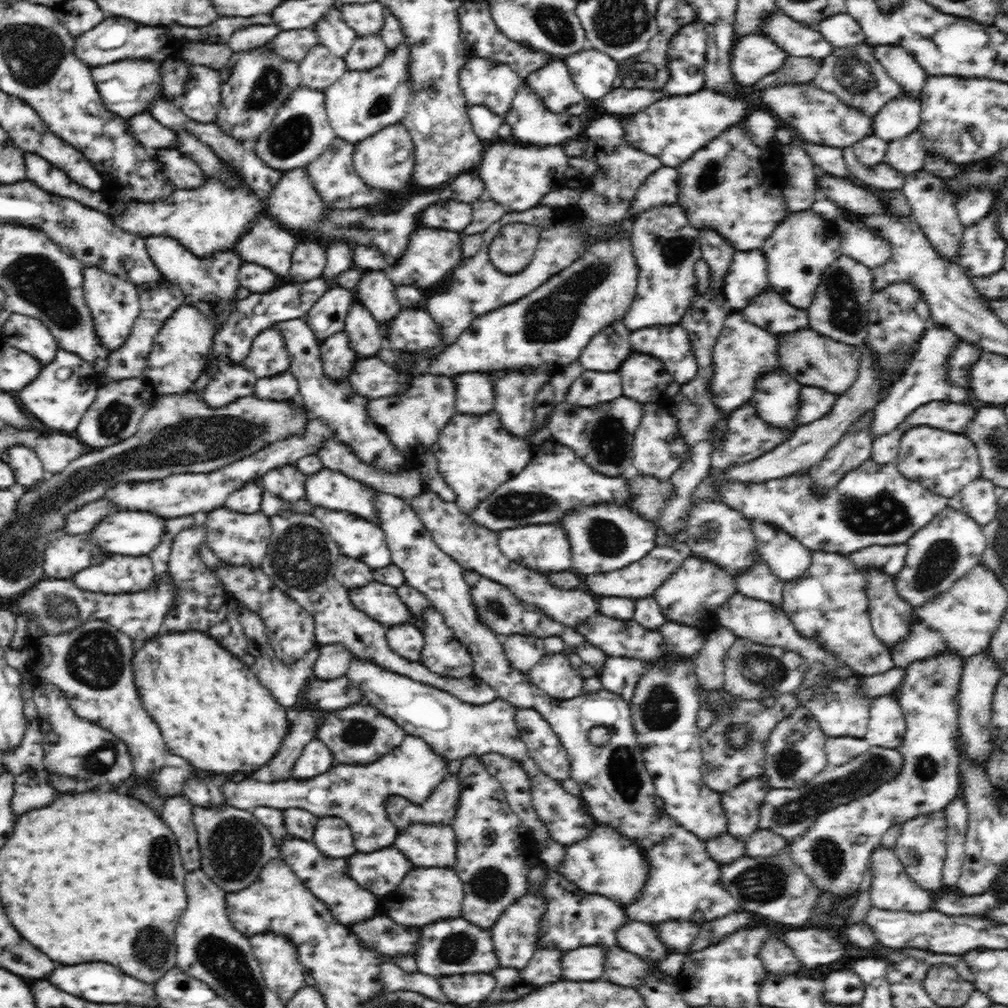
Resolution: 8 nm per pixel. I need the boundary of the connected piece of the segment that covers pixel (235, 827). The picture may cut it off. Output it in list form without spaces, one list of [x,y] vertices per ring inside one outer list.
[[[193,806],[192,818],[198,835],[201,869],[227,894],[254,883],[263,866],[277,858],[275,840],[251,811],[228,806]]]

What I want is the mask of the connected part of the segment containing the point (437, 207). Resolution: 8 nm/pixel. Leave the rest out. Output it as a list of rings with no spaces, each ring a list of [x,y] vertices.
[[[455,200],[440,201],[428,206],[422,212],[420,222],[426,228],[444,228],[462,233],[464,228],[472,222],[474,214],[472,204]]]

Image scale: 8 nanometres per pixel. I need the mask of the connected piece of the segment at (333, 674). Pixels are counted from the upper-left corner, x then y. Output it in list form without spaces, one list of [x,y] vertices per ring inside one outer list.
[[[340,644],[319,646],[319,656],[314,662],[315,677],[320,680],[332,680],[346,674],[353,654]]]

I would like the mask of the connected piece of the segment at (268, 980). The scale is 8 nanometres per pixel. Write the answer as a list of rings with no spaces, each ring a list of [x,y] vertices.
[[[276,932],[254,934],[249,941],[265,984],[282,1000],[288,1001],[305,984],[298,947],[289,936]]]

